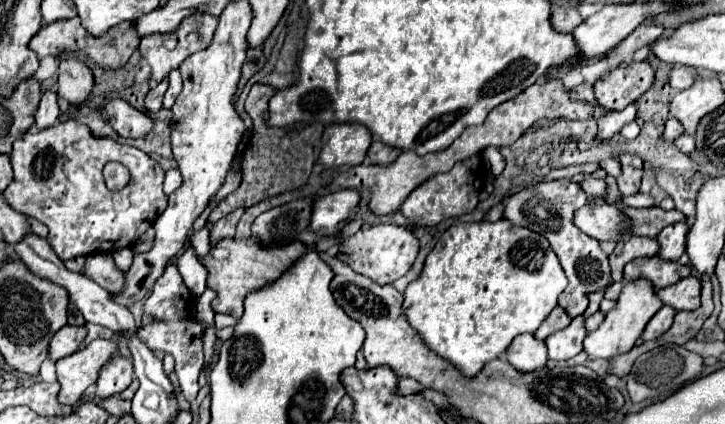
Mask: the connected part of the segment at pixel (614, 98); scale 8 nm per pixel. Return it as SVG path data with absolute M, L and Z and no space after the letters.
M650 62L620 64L620 68L594 84L594 94L604 110L622 110L636 102L652 84L654 68Z

